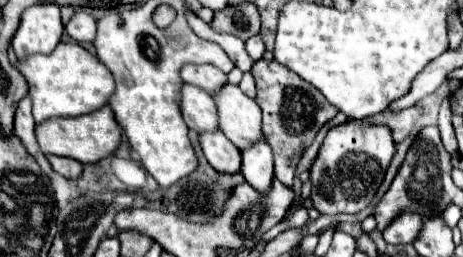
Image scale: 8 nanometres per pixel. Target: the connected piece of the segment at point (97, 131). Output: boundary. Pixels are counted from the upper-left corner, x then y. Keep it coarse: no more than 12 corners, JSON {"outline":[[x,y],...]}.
{"outline":[[111,106],[35,128],[45,156],[95,164],[121,146]]}

